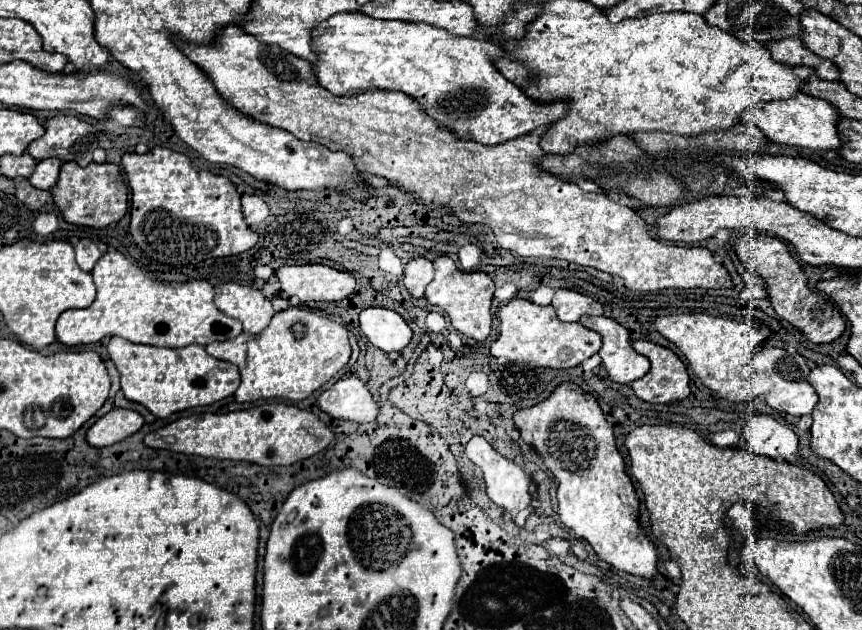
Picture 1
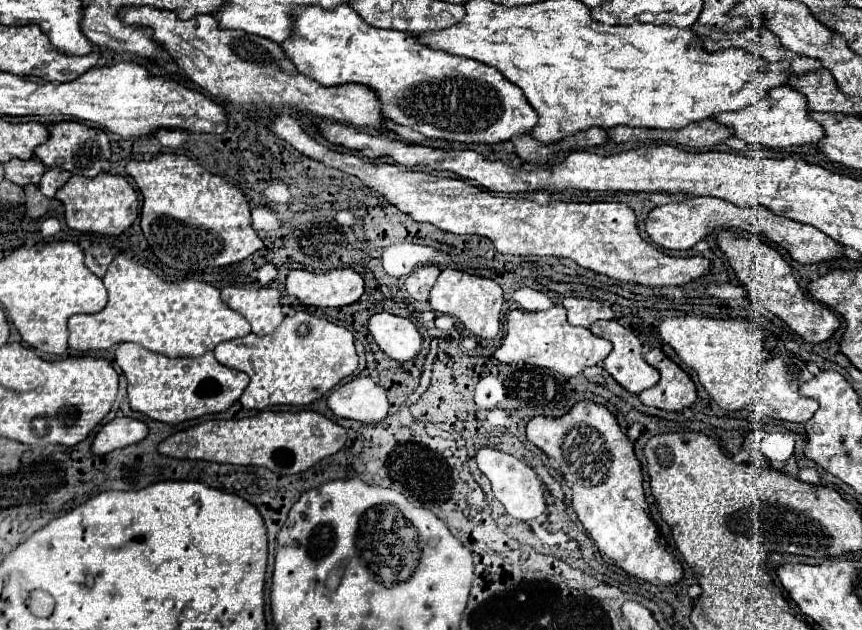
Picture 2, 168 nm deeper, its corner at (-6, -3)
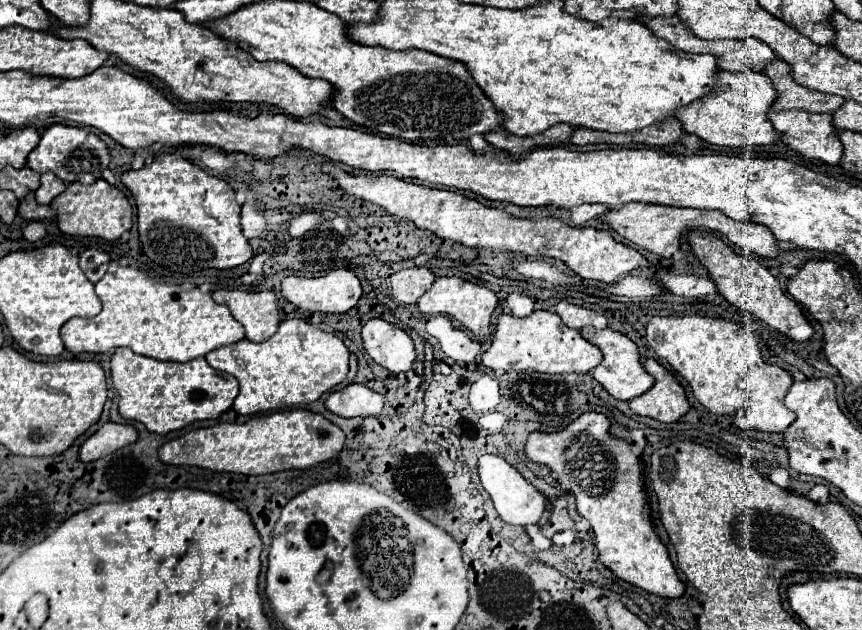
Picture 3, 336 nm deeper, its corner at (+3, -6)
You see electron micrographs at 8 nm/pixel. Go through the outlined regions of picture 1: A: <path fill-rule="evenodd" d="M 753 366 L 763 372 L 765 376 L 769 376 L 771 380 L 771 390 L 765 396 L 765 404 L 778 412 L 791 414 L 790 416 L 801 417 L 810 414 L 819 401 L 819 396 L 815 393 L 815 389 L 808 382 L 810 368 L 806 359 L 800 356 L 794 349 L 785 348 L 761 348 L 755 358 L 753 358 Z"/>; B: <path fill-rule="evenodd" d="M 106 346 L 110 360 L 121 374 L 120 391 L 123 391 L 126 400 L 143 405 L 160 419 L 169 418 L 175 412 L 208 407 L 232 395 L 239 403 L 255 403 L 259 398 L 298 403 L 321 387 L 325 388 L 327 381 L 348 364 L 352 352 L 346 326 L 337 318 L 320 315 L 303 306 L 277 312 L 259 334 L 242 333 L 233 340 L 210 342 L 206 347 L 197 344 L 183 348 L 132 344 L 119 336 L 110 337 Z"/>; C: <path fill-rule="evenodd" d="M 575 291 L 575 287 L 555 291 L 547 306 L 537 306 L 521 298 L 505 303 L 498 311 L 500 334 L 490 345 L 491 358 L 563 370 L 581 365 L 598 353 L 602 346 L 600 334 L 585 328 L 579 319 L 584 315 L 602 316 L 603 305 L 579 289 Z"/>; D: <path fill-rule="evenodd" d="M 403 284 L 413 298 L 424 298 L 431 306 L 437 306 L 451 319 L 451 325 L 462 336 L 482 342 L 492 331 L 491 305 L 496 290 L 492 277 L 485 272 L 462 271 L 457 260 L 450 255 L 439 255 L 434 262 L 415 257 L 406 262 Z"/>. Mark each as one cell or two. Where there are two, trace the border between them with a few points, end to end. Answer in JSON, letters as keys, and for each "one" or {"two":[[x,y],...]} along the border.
{"A":"one","B":{"two":[[206,347],[205,350],[211,355],[228,360],[237,368],[240,381],[234,395]]},"C":{"two":[[550,305],[555,310],[556,315],[563,321],[578,322]]},"D":{"two":[[432,262],[433,275],[425,286],[424,296]]}}

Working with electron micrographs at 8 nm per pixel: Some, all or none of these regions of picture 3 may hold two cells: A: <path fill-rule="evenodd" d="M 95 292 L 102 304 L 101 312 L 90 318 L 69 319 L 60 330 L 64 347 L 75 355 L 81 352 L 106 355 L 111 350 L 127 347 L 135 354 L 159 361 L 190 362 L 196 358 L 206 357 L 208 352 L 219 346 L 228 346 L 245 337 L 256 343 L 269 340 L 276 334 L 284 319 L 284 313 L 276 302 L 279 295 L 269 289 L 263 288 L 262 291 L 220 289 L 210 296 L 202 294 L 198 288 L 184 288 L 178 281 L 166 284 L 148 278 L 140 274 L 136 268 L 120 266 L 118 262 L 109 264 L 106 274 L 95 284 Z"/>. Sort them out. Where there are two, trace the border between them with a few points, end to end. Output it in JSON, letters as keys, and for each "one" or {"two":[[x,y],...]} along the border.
{"A":{"two":[[212,296],[217,303],[223,304],[229,310],[231,315],[243,327],[245,336]]}}

